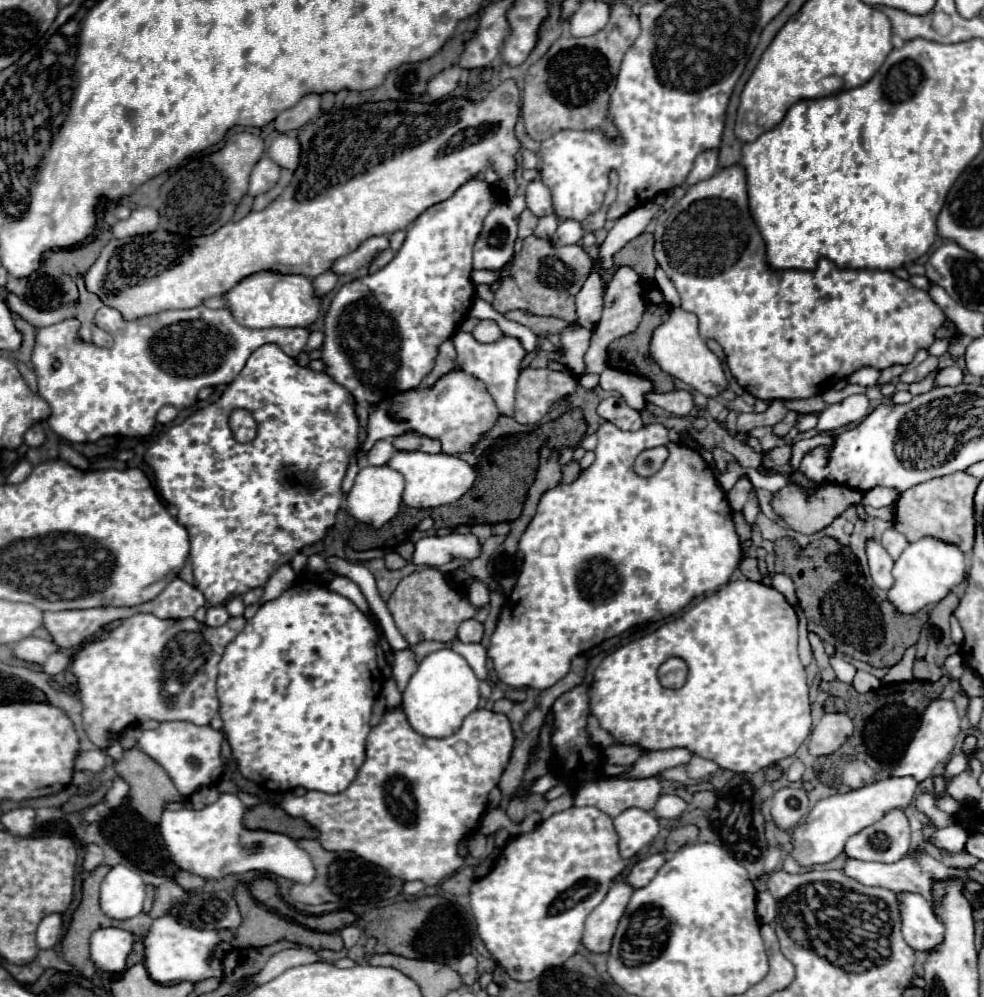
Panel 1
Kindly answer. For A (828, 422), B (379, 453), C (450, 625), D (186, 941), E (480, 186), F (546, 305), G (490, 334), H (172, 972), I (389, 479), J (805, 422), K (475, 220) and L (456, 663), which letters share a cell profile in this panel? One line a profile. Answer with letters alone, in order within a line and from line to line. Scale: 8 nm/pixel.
A
B
C
D H
E K
F
G
I
J
L

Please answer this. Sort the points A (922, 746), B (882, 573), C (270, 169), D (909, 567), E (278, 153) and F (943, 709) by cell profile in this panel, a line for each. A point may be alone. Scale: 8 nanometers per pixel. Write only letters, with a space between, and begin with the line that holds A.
A F
B
C
D
E

